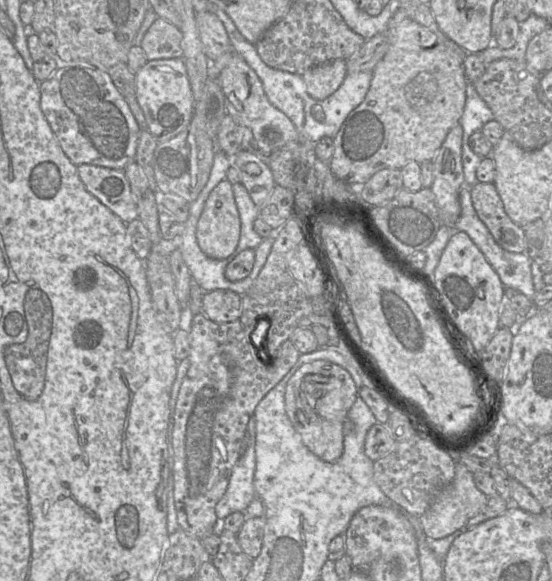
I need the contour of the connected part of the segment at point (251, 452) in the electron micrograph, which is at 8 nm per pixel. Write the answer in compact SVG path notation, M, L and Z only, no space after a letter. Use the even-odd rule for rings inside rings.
M253 415L247 425L246 448L232 469L225 494L215 507L215 513L219 520L224 520L234 512L244 512L251 501L256 498L254 487L255 445L256 427Z

